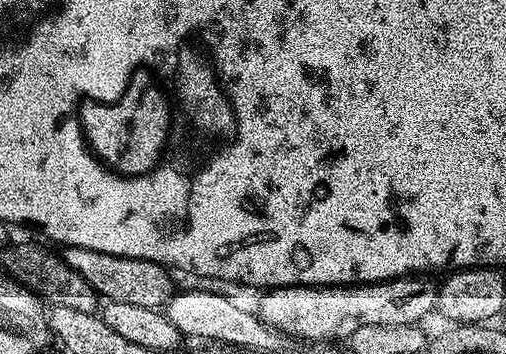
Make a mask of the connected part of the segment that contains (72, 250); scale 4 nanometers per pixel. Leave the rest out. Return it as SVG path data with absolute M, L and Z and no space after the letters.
M64 246L63 258L71 271L87 279L96 291L98 298L115 303L132 303L138 307L161 309L168 305L175 292L175 286L169 276L170 270L153 261L144 261L134 257L107 255L103 251L91 251L87 247Z

